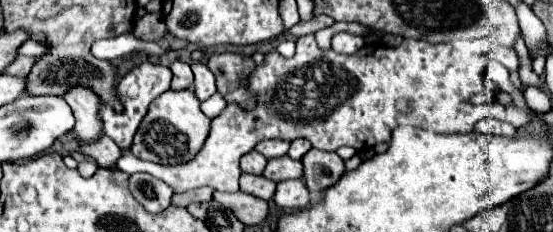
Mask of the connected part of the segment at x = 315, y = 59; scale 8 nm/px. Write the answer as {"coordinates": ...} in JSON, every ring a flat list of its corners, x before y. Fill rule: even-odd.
{"coordinates":[[313,35,299,37,297,39,297,51,295,57,285,59,277,51,271,51,265,55,265,63,259,65,251,75,251,91,257,95,257,107,253,111,239,111,239,107,225,107,219,117,211,121,209,137,203,145,203,149,187,163,179,165,155,165,149,161,143,161,135,157,131,151,123,153,117,159,117,169,133,175,133,173,149,173,167,185,173,187,175,193,183,193,189,189,197,189,203,185,209,185,217,191,235,193,239,191,239,159,241,155,255,149,255,145,263,139,285,139,295,141,299,137,311,141,315,149,323,151,337,151,341,145,349,145,357,151,363,147,373,147,377,143,391,139,391,129,395,125,411,125,420,129,431,129,435,133,471,133,475,123,483,117,497,117,503,119,515,127,525,127,531,121,531,115,527,109,519,109,517,105,501,105,501,103,487,103,483,107,475,107,469,103,469,97,473,95,473,89,465,83,465,75,453,65,449,43,429,45,419,39,403,39,399,47,383,47,367,43,363,49,359,49,355,55,341,55,335,51,321,51,315,43],[405,97,415,111,411,113,399,113,395,111,395,101]]}

